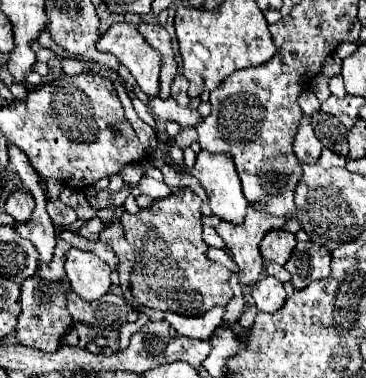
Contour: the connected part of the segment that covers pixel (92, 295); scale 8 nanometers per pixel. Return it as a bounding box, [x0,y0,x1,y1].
[65,247,111,301]

